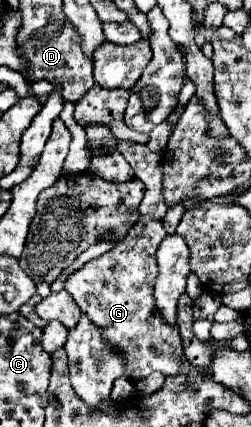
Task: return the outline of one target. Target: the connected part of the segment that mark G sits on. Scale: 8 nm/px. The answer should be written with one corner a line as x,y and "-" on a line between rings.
141,215
123,241
115,243
103,257
87,261
65,281
65,291
75,299
79,309
89,315
89,321
101,329
105,343
125,355
127,377
135,383
153,371
171,375
181,369
183,351
179,331
159,317
153,301
153,285
157,277
155,253
165,235
161,219

